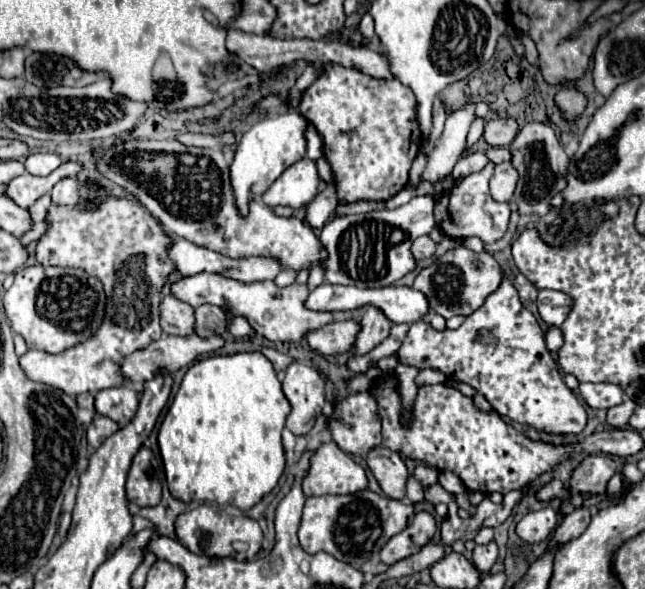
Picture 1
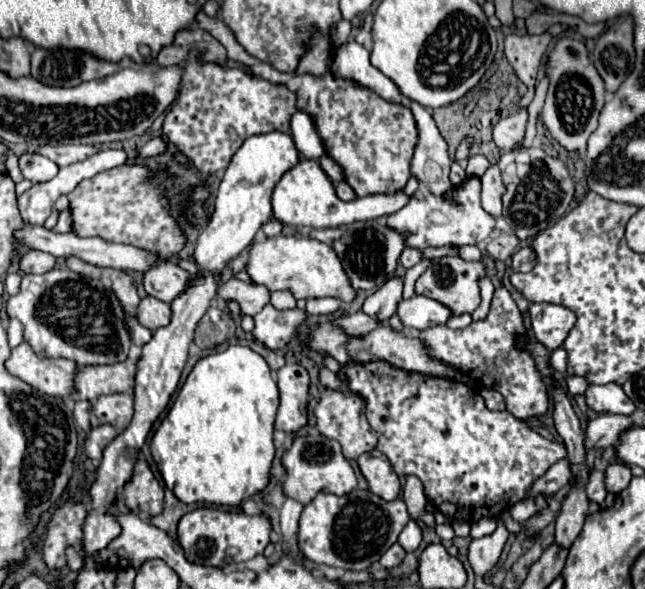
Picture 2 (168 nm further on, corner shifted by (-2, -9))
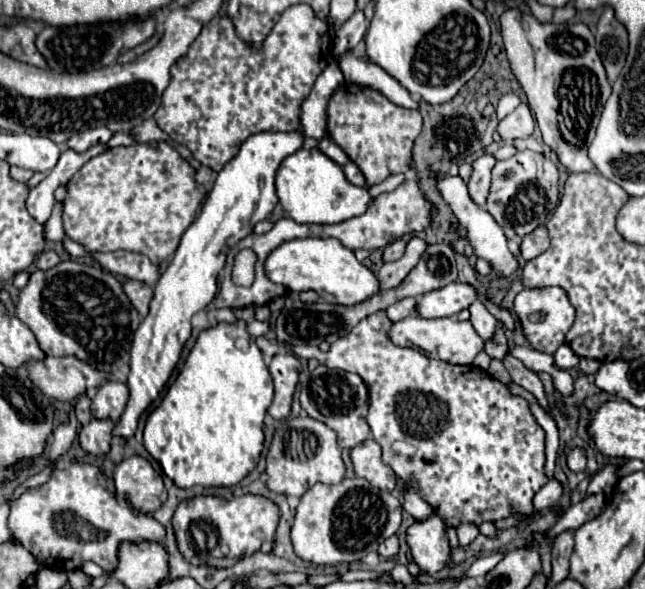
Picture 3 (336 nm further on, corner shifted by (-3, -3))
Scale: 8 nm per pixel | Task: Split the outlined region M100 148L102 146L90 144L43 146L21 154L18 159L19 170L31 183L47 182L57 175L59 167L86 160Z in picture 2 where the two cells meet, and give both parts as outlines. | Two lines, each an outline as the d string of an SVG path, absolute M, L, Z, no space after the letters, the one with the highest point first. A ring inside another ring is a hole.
M80 144L80 145L48 145L36 148L36 152L47 156L53 160L59 167L74 164L74 162L81 162L86 160L91 155L95 155L102 146Z
M29 150L21 154L18 165L24 178L34 184L51 180L59 170L59 166L53 160L37 153L36 150Z

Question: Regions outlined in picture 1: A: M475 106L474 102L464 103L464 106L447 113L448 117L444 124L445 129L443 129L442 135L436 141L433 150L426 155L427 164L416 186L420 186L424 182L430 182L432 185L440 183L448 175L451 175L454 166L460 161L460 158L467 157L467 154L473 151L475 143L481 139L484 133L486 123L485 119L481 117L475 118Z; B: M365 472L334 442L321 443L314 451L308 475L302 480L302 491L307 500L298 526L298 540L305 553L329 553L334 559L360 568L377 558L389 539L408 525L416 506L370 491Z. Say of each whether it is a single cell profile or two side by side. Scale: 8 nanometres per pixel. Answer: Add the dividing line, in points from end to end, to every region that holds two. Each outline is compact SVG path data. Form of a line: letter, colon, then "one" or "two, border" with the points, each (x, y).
A: two, border (475, 118), (468, 128), (465, 137), (465, 147), (459, 155), (460, 157)
B: two, border (367, 488), (349, 494), (328, 493), (307, 497)

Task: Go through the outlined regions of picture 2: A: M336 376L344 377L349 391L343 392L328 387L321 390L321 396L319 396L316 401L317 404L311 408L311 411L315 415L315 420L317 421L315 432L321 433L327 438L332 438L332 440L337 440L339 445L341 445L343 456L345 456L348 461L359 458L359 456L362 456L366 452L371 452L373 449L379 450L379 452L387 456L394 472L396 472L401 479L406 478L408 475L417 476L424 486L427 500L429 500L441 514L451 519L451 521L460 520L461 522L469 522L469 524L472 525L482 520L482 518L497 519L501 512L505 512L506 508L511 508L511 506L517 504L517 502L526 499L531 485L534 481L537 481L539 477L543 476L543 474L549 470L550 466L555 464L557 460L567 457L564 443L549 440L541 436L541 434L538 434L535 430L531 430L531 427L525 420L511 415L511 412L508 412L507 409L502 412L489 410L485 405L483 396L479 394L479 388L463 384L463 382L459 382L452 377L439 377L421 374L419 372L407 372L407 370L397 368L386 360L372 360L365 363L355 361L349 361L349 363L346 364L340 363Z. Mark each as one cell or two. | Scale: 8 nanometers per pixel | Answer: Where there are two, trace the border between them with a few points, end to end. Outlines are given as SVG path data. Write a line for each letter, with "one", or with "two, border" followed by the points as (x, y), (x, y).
A: two, border (349, 391), (354, 391), (363, 400), (365, 417), (376, 435), (376, 448)

